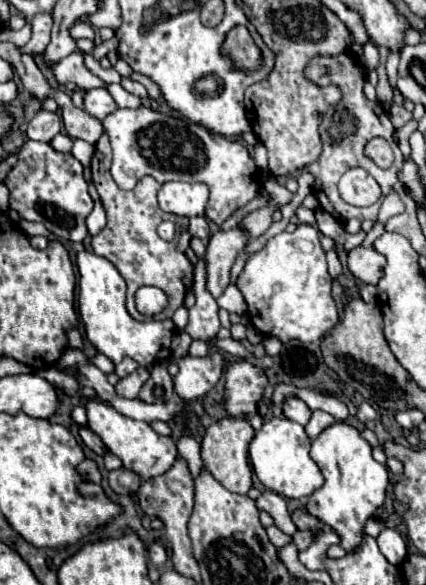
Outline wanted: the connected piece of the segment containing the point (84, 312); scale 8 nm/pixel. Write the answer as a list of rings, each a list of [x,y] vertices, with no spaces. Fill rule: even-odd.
[[[81,251],[77,255],[77,269],[79,315],[85,323],[87,339],[99,353],[107,355],[113,363],[119,363],[123,357],[131,357],[139,365],[153,365],[171,357],[171,339],[175,335],[173,321],[135,321],[125,307],[125,281],[109,259],[99,257],[93,251]]]

